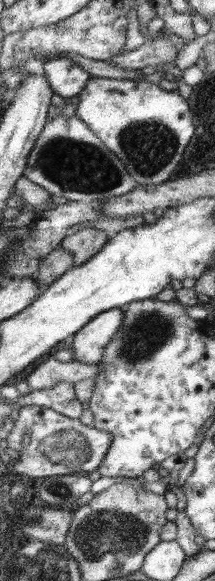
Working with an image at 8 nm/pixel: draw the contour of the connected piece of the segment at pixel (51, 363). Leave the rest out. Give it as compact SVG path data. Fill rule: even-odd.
M54 356L46 357L42 364L34 368L26 377L26 382L32 389L44 389L54 386L60 381L75 383L87 378L94 378L100 373L97 364L84 364L72 360L70 362L58 361Z

